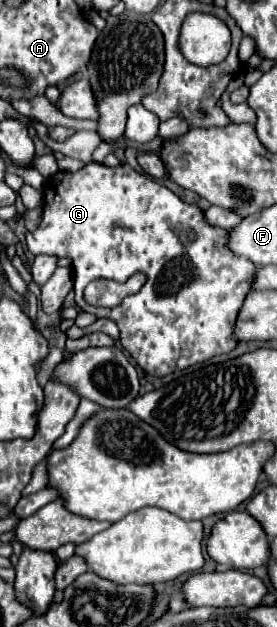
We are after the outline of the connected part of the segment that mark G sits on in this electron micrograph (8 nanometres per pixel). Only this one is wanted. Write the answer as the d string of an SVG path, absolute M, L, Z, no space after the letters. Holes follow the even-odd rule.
M89 162L77 172L57 172L43 184L43 216L35 232L27 232L27 248L37 254L71 256L75 276L75 302L81 310L99 318L111 318L121 332L123 348L149 376L167 376L185 370L197 362L227 354L237 346L235 322L243 300L253 290L257 266L243 256L235 256L227 242L229 232L215 228L203 216L197 204L185 204L163 184L135 172L129 164L109 168L99 162ZM135 272L147 274L147 284L131 298L115 308L97 308L85 302L83 288L95 278L125 280Z

